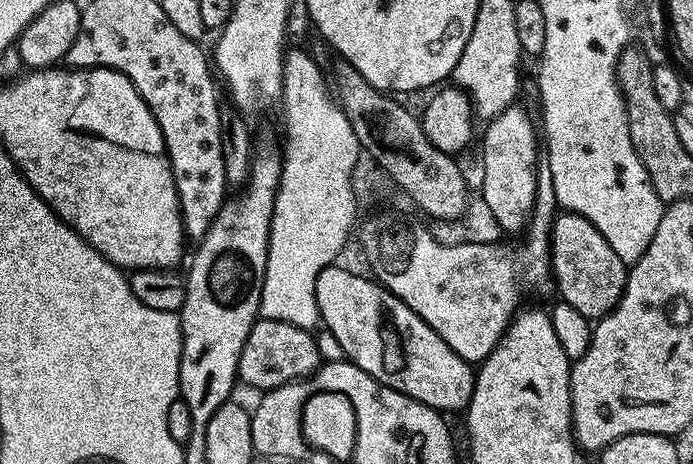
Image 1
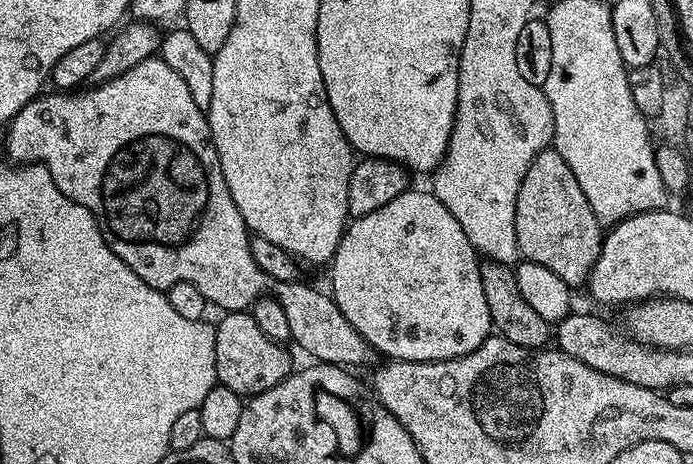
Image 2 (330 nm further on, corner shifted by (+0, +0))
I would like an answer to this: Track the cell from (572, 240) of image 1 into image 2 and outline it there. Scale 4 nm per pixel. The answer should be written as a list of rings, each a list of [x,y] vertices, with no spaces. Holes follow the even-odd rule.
[[[549,146],[540,152],[538,158],[530,162],[526,178],[522,178],[516,199],[516,229],[518,250],[523,259],[546,266],[546,270],[558,274],[558,278],[570,286],[587,285],[604,232],[573,171],[555,147]]]

